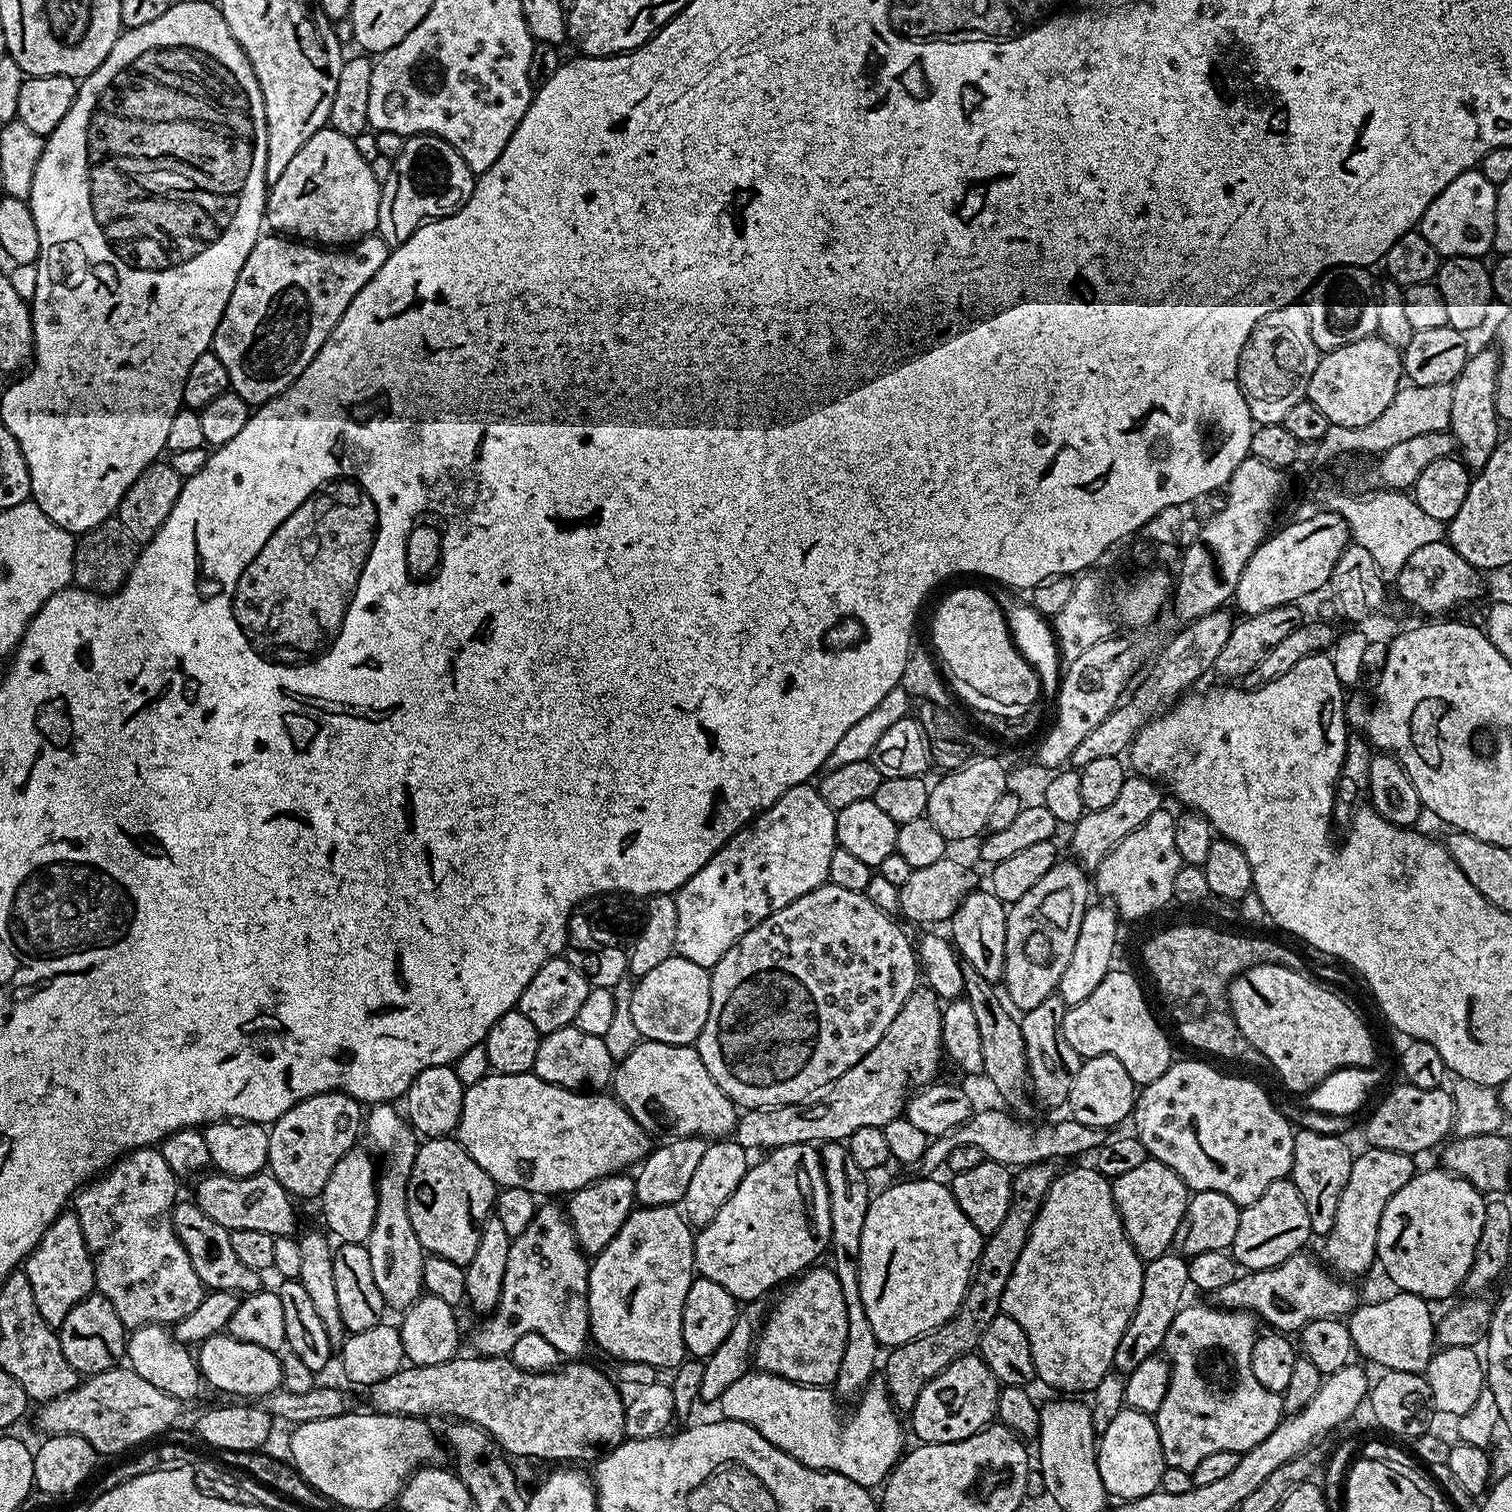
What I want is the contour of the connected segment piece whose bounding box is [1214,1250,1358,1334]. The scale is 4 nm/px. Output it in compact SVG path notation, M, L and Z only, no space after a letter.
M1301 1250L1273 1268L1237 1275L1230 1286L1222 1286L1222 1290L1214 1293L1215 1307L1253 1313L1281 1334L1299 1333L1315 1320L1347 1317L1358 1305L1357 1289L1352 1289L1347 1279L1329 1271L1317 1257L1316 1261L1306 1253Z

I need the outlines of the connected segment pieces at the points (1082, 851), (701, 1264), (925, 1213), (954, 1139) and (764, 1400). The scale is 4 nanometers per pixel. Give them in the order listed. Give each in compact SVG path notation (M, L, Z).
M1125 775L1120 792L1114 797L1114 802L1110 802L1110 806L1093 812L1085 811L1084 817L1077 824L1071 825L1075 863L1085 870L1096 869L1104 861L1106 854L1110 854L1110 850L1114 850L1114 846L1118 846L1118 842L1126 838L1126 834L1138 830L1138 826L1142 826L1142 822L1146 822L1150 814L1161 808L1165 803L1163 795L1165 793L1157 781L1150 780L1147 776Z
M795 1144L771 1149L765 1160L751 1165L748 1173L738 1182L734 1194L714 1214L711 1222L695 1233L695 1271L703 1279L718 1282L737 1302L756 1302L775 1284L783 1285L815 1265L820 1255L825 1255L830 1234L830 1202L819 1151L810 1144Z
M919 1178L920 1180L904 1180L901 1184L896 1184L893 1188L888 1188L885 1192L878 1191L871 1197L868 1209L866 1210L866 1222L862 1226L862 1246L860 1247L860 1297L862 1306L866 1306L866 1318L870 1318L870 1330L874 1330L874 1338L882 1346L889 1349L897 1348L900 1344L910 1342L938 1326L942 1326L955 1314L962 1298L968 1289L968 1280L972 1276L972 1270L976 1267L976 1260L980 1256L980 1251L984 1249L985 1237L980 1231L962 1214L958 1202L954 1198L951 1187L947 1183L939 1184L936 1178Z
M1002 1110L975 1111L973 1115L960 1126L957 1126L947 1134L933 1137L920 1156L918 1168L923 1175L933 1175L939 1167L947 1165L951 1150L957 1146L970 1145L981 1150L985 1159L1006 1165L1009 1168L1021 1168L1029 1164L1039 1164L1055 1160L1054 1158L1066 1158L1084 1152L1094 1152L1102 1143L1102 1132L1099 1128L1083 1126L1082 1123L1071 1118L1058 1120L1050 1124L1028 1124Z
M752 1370L729 1386L726 1394L720 1396L718 1407L723 1419L741 1420L754 1426L762 1438L807 1468L837 1472L872 1490L875 1484L883 1485L905 1451L906 1428L900 1425L898 1409L883 1383L869 1383L856 1402L856 1409L840 1420L837 1397L827 1387L796 1384L781 1376Z

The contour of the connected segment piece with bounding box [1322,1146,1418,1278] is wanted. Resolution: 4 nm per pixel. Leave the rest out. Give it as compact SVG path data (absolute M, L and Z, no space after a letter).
M1365 1147L1365 1152L1353 1155L1350 1166L1350 1178L1346 1178L1346 1186L1342 1190L1342 1198L1338 1198L1338 1214L1334 1214L1334 1226L1323 1237L1324 1256L1322 1260L1333 1273L1344 1278L1363 1277L1369 1269L1377 1263L1376 1247L1378 1246L1378 1226L1382 1222L1382 1210L1386 1210L1386 1202L1410 1182L1410 1178L1418 1171L1417 1162L1413 1157L1407 1156L1404 1152L1394 1150L1382 1150L1381 1148Z

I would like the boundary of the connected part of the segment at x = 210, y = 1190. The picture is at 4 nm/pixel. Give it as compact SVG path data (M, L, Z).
M267 1171L259 1172L257 1176L226 1176L217 1172L211 1175L200 1178L202 1180L196 1186L194 1201L214 1222L229 1230L262 1230L262 1234L275 1237L295 1233L293 1197Z

